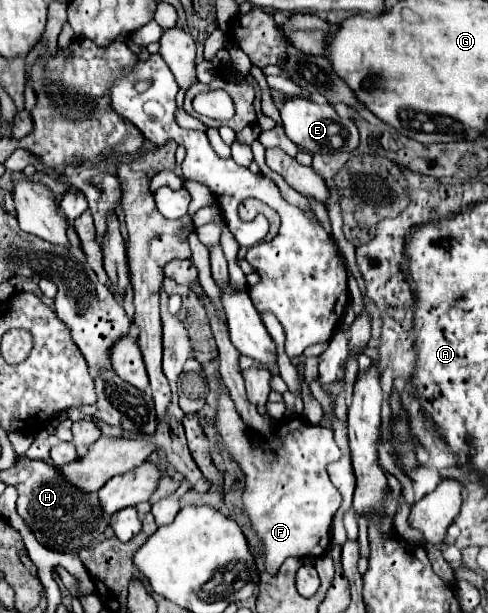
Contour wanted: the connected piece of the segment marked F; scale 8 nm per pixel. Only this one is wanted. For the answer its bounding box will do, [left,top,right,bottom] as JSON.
[215,383,341,575]

